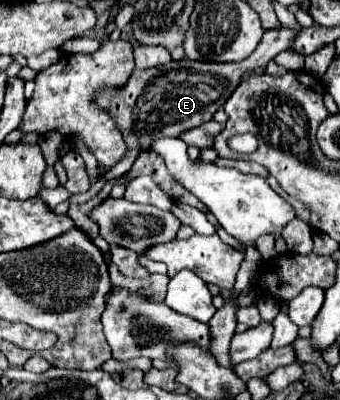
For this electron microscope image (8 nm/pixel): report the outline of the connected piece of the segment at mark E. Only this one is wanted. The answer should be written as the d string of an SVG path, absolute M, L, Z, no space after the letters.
M288 27L268 29L256 51L240 63L208 63L182 59L146 71L134 69L124 87L116 87L116 91L96 91L96 105L102 107L102 111L108 111L108 115L112 115L112 119L118 123L128 151L148 151L152 149L152 141L156 141L162 135L178 137L182 131L194 129L210 121L212 115L226 103L226 99L238 87L242 75L246 71L266 65L272 57L286 51L294 43L296 35L298 33Z

